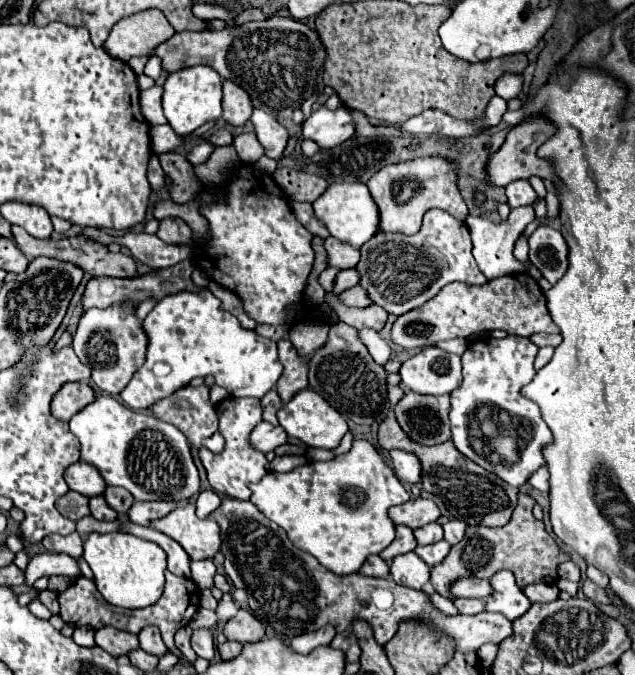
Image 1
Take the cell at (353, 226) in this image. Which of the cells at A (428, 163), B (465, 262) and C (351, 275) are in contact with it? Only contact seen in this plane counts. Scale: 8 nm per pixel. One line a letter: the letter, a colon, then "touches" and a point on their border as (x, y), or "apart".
A: touches (374, 203)
B: touches (368, 240)
C: apart

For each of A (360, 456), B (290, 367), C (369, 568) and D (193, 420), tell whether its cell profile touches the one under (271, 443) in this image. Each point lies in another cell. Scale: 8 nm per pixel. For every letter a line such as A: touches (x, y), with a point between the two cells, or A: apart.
A: apart
B: apart
C: apart
D: apart

